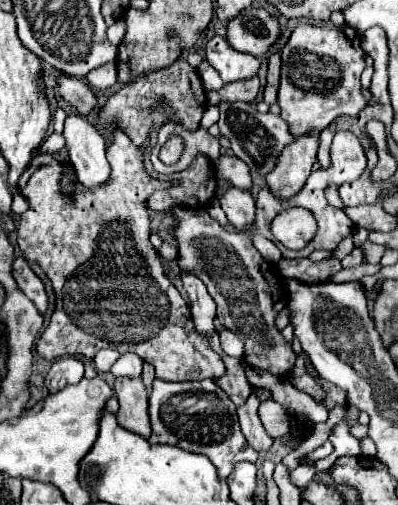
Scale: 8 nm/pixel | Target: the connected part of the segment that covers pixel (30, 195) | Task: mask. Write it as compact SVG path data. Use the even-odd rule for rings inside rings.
M120 128L110 130L108 138L108 162L112 176L108 184L96 188L84 188L80 182L72 196L60 190L60 180L72 176L72 164L60 154L38 154L32 158L28 168L18 180L20 192L30 202L26 214L20 216L18 224L18 246L26 262L36 262L52 282L56 308L52 312L48 328L40 334L36 352L46 360L56 360L58 356L80 354L92 360L102 348L116 350L120 354L134 352L142 360L156 368L156 376L166 382L184 380L204 380L220 378L224 374L224 364L208 342L196 334L190 308L186 300L178 294L174 284L164 276L160 256L150 244L150 216L146 210L146 198L157 190L169 189L172 183L158 182L144 172L145 148L132 146L132 140L120 132Z

